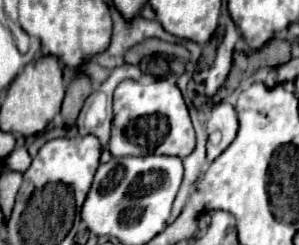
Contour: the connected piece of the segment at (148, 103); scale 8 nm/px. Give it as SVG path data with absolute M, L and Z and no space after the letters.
M169 73L163 78L147 79L147 84L140 80L124 80L114 92L114 122L112 138L108 150L112 156L148 156L148 154L166 154L186 158L194 150L194 128L188 116L186 102L176 85L177 76Z

